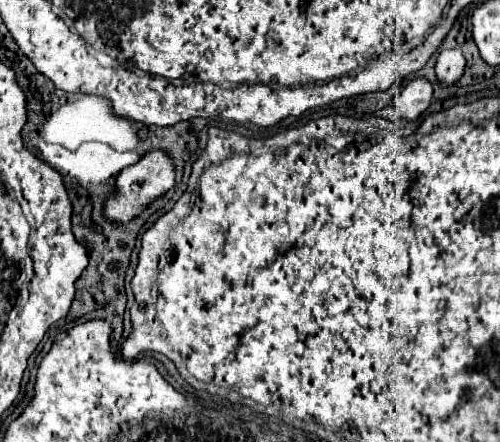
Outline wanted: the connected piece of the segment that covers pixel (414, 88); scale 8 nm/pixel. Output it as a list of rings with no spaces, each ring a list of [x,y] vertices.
[[[416,77],[394,99],[394,107],[404,119],[410,119],[410,121],[418,119],[428,109],[430,101],[432,101],[432,91],[434,89],[428,79]]]

